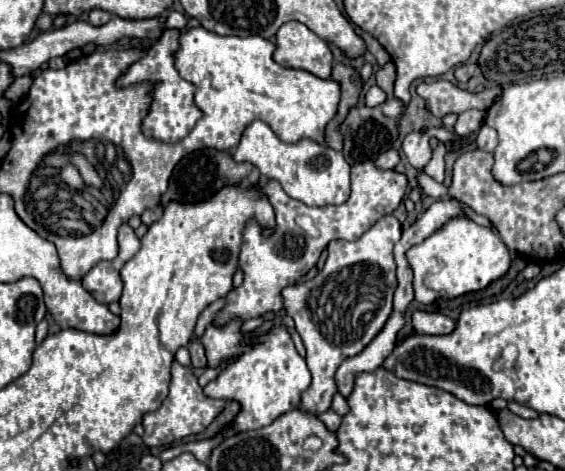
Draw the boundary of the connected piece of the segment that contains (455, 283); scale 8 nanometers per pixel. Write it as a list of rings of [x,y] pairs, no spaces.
[[[464,216],[448,220],[444,228],[436,230],[422,244],[412,246],[406,256],[414,270],[414,298],[420,304],[432,304],[440,298],[458,298],[468,292],[484,290],[510,268],[510,254],[500,236],[492,228],[480,226]]]

